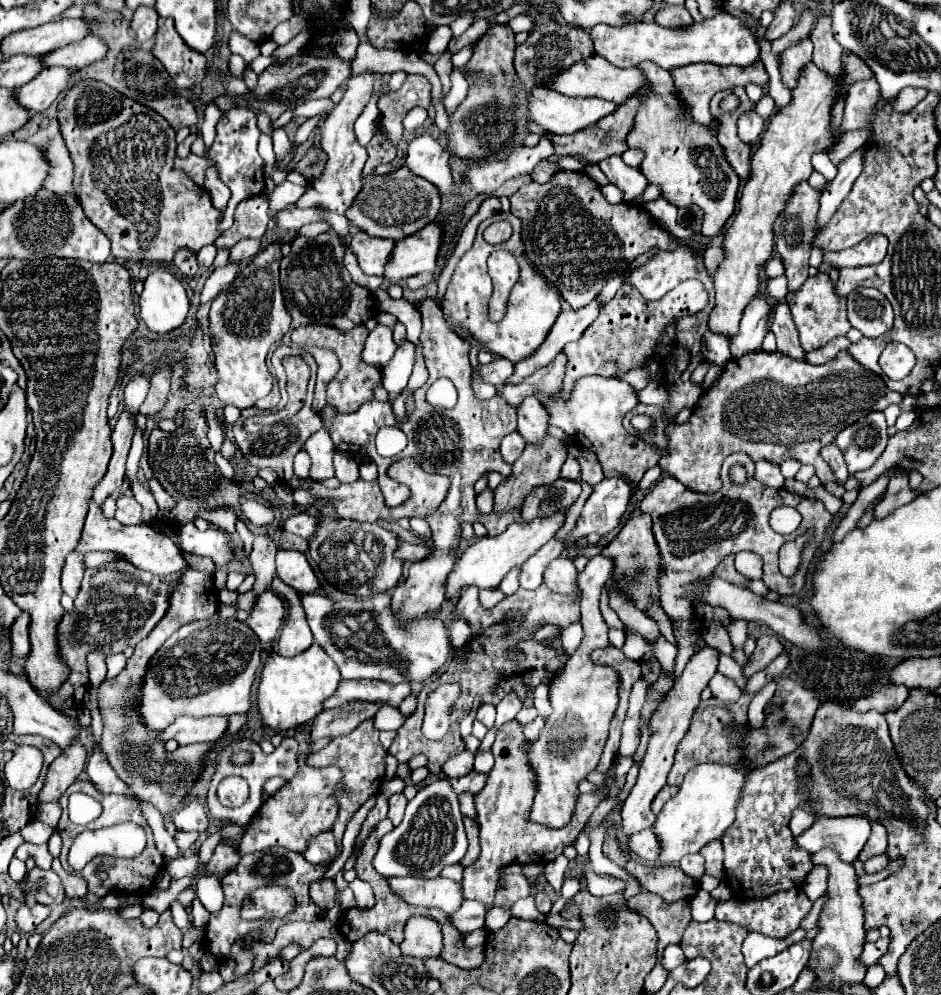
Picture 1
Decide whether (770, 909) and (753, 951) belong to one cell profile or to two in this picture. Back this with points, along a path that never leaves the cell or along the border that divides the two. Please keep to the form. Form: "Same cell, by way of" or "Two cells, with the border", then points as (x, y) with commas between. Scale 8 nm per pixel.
Two cells, with the border (750, 931), (759, 932), (772, 938), (784, 939), (801, 927)

